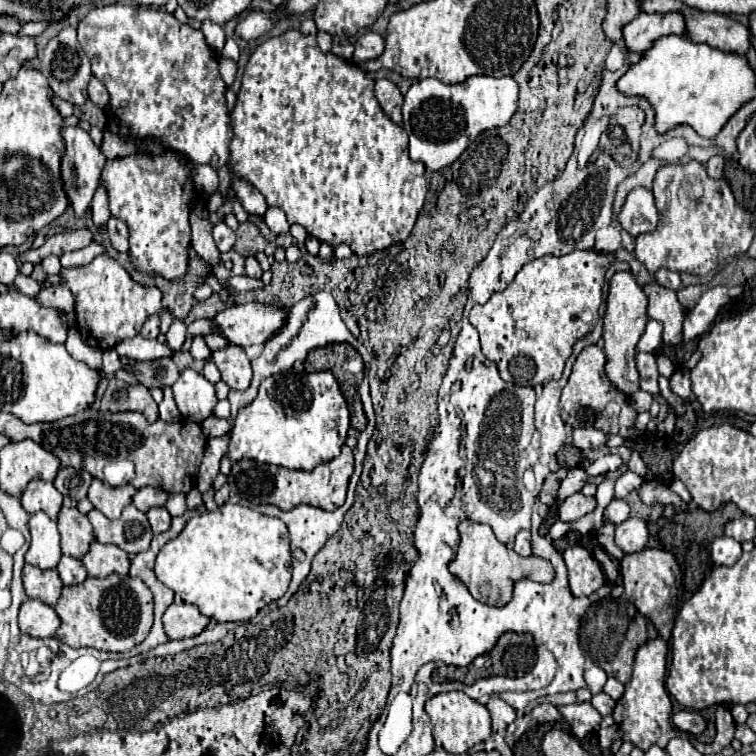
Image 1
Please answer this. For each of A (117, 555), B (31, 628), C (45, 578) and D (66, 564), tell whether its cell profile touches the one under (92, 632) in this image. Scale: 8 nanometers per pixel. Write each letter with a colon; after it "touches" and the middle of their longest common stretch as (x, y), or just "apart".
A: touches (108, 574)
B: touches (59, 620)
C: touches (59, 595)
D: touches (77, 583)

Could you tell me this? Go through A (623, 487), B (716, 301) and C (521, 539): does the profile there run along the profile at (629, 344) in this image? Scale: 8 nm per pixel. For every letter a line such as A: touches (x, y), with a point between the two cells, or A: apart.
A: apart
B: apart
C: apart

